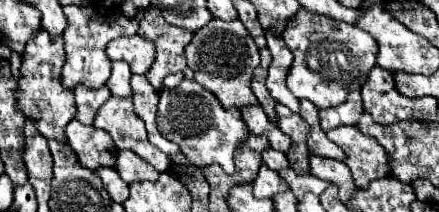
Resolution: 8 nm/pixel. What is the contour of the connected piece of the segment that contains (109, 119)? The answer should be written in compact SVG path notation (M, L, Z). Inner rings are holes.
M111 97L105 105L101 105L95 117L95 127L107 131L117 149L129 149L137 153L161 173L169 169L167 155L161 153L157 147L149 145L145 125L135 115L131 99Z

